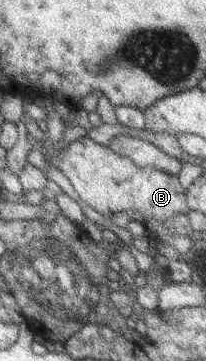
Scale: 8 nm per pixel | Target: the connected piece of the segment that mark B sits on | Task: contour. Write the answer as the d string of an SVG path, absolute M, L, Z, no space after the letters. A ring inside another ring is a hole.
M80 136L66 147L66 151L58 151L49 161L51 169L60 171L68 179L75 197L104 218L118 211L140 209L145 213L144 223L149 219L162 223L162 220L172 219L176 214L186 215L189 211L184 201L185 189L178 183L177 176L155 168L135 167L128 159L112 154L107 146L94 143L88 136Z

